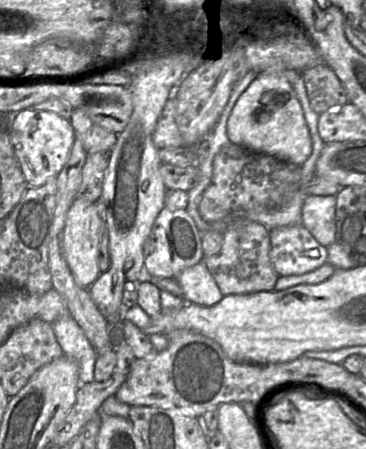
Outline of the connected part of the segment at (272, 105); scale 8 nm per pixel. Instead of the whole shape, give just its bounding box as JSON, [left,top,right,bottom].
[227,72,312,165]

